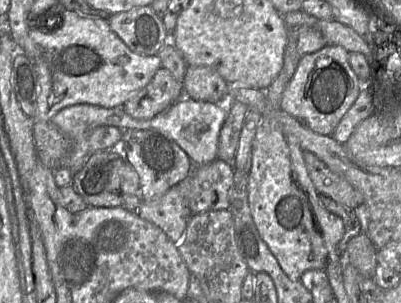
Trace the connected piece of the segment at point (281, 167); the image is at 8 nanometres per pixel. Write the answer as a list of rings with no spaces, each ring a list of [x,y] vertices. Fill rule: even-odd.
[[[288,29],[283,67],[277,78],[266,89],[268,105],[266,107],[266,113],[261,116],[261,121],[252,143],[251,167],[248,173],[247,184],[249,208],[258,233],[278,261],[283,272],[293,281],[299,281],[301,275],[307,270],[325,270],[327,263],[327,250],[324,245],[322,234],[311,214],[310,203],[306,202],[306,196],[295,183],[290,159],[290,150],[286,137],[278,123],[278,112],[282,111],[280,105],[283,92],[292,79],[301,57],[302,56],[297,50],[295,31]]]

